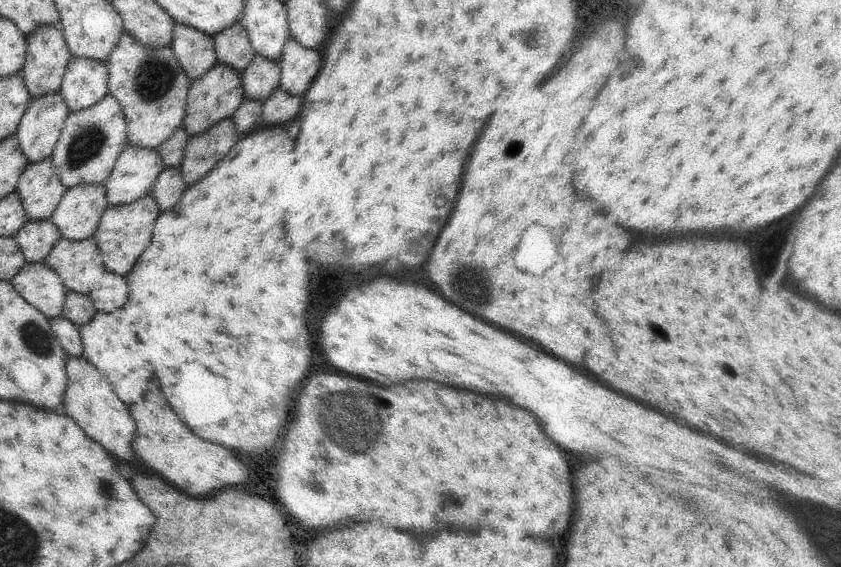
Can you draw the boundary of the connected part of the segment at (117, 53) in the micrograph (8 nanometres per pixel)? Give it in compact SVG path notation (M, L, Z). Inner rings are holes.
M123 32L105 63L108 92L121 104L128 122L128 145L158 150L183 124L191 86L191 80L180 66L174 51L170 46L148 48L136 42L128 32Z

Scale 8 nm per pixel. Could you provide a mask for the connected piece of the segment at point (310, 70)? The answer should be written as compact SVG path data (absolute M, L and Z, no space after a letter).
M288 37L281 60L279 86L292 96L302 96L308 92L314 76L322 68L322 56L316 48L304 48L296 38Z

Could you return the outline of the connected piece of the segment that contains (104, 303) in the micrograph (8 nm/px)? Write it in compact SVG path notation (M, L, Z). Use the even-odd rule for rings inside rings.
M103 272L100 286L96 290L88 292L88 296L97 311L120 310L128 300L126 278L114 274L114 272Z

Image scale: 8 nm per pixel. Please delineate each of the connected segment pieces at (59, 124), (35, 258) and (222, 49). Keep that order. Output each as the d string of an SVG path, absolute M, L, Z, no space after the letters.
M60 92L31 98L15 134L29 164L51 158L68 114L68 105Z
M50 218L28 220L15 234L26 262L43 262L60 237L60 231Z
M236 22L228 26L226 30L218 32L213 37L215 42L215 53L218 62L226 66L234 66L240 74L248 68L255 56L255 50L250 44L245 28Z

